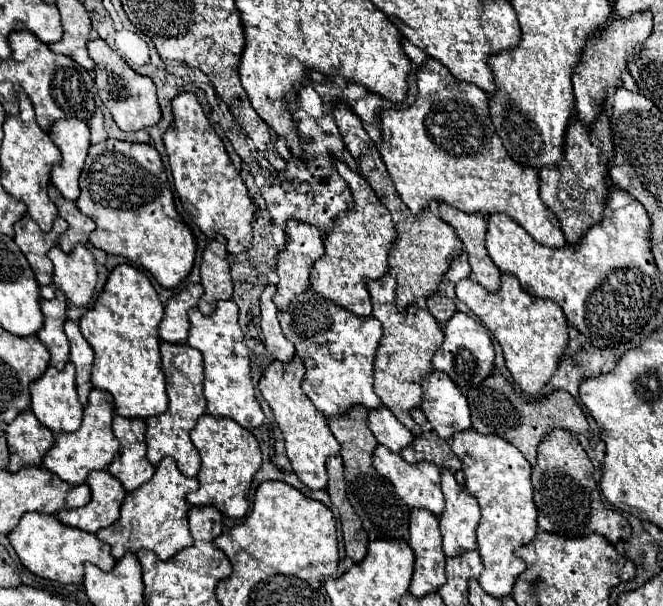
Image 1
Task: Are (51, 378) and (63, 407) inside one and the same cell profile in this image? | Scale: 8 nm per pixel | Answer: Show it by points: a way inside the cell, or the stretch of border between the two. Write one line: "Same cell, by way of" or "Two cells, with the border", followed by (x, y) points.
Same cell, by way of (49, 398)

